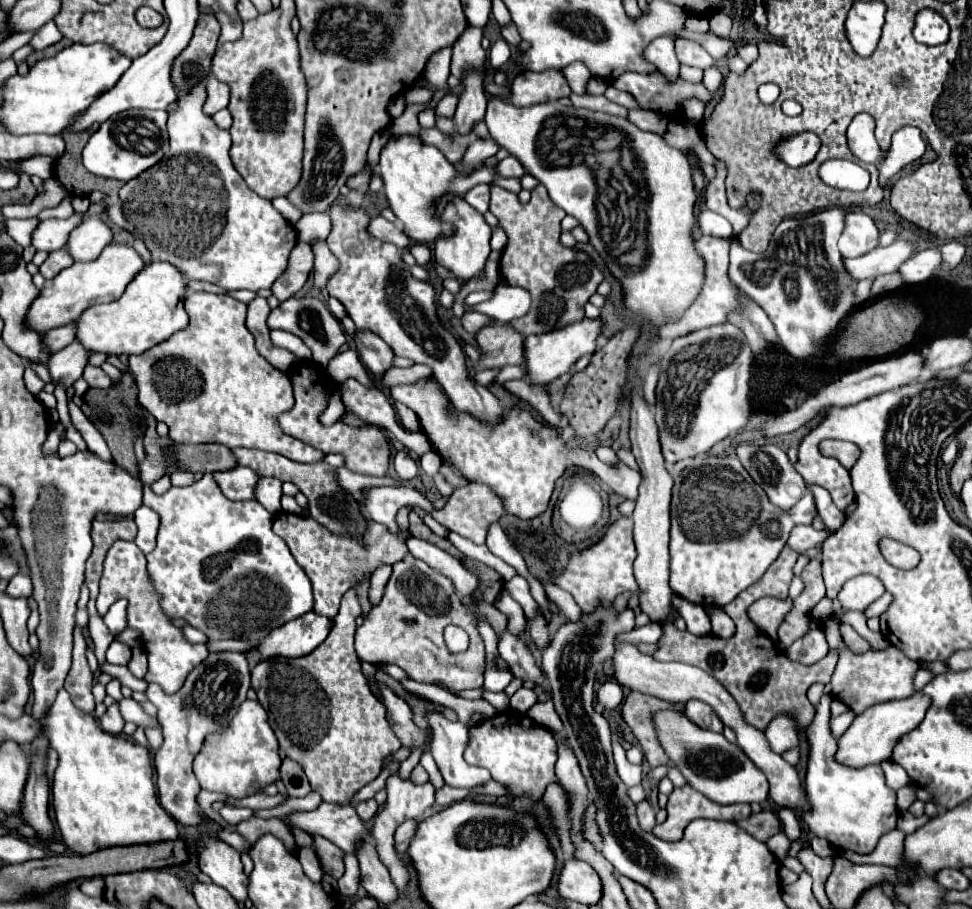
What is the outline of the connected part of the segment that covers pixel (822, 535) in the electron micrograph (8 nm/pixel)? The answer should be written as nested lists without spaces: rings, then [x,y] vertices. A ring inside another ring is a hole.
[[[796,526],[790,532],[790,538],[788,538],[786,544],[790,548],[794,548],[794,552],[802,554],[806,548],[820,546],[828,536],[830,536],[830,530],[816,530],[812,526]]]

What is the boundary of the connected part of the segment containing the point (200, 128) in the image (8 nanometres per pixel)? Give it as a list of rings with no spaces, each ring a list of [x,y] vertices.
[[[198,84],[186,96],[178,98],[178,110],[168,116],[168,156],[138,178],[126,182],[120,188],[118,198],[106,208],[106,214],[116,226],[130,232],[134,238],[140,238],[154,260],[174,264],[186,280],[206,280],[226,292],[242,288],[256,292],[260,288],[270,288],[286,270],[288,254],[296,244],[296,230],[278,210],[274,210],[270,200],[254,194],[236,172],[230,158],[230,134],[220,130],[214,120],[202,112],[204,100],[204,84]]]

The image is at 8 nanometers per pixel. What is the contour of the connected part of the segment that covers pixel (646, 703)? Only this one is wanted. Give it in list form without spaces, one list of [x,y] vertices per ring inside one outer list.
[[[628,692],[624,704],[622,704],[622,718],[624,722],[632,728],[634,736],[638,738],[646,760],[650,766],[662,766],[668,762],[664,750],[660,748],[656,740],[656,732],[650,722],[652,710],[665,710],[676,708],[676,710],[685,711],[684,703],[671,703],[652,696],[642,696],[640,692]]]

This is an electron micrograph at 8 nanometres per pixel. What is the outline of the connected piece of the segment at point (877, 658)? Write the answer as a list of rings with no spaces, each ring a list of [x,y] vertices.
[[[838,616],[824,622],[824,632],[826,632],[826,640],[828,640],[830,648],[840,650],[838,668],[834,670],[832,680],[830,680],[834,698],[842,700],[856,714],[862,714],[872,704],[888,702],[888,700],[896,700],[896,698],[906,698],[906,696],[912,696],[916,692],[912,688],[912,676],[918,670],[918,662],[906,658],[904,652],[894,648],[894,646],[890,646],[886,650],[880,650],[880,652],[878,650],[868,650],[866,654],[852,654],[842,646],[838,624],[840,624]]]

